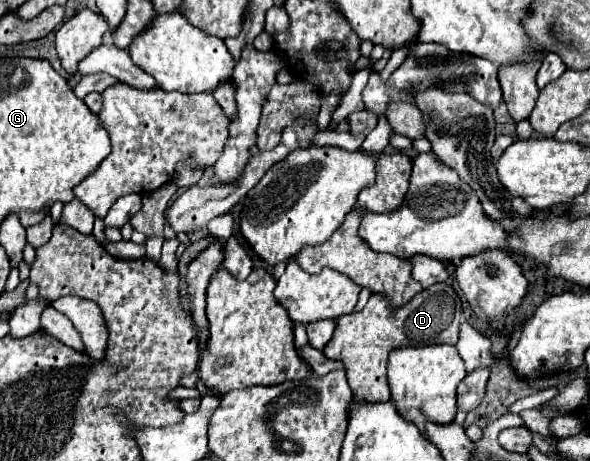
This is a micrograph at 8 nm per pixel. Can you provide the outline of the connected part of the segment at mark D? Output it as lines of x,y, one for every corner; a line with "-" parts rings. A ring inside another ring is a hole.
434,283
428,289
414,295
404,307
390,307
382,293
370,295
366,307
358,313
348,313
336,319
336,331
330,343
324,347
324,355
340,359
346,365
346,377
356,399
388,401
388,353
396,347
420,347
434,343
452,343
460,339
462,299
450,283

